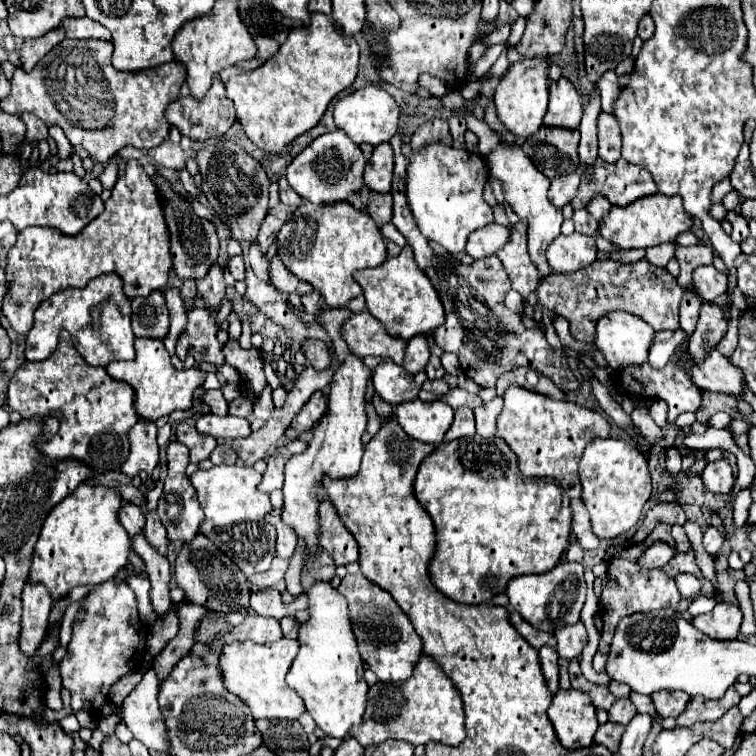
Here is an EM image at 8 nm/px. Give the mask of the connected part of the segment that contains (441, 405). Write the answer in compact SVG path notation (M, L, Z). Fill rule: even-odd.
M415 398L397 404L397 420L411 438L439 444L453 424L453 408L443 400L425 402Z

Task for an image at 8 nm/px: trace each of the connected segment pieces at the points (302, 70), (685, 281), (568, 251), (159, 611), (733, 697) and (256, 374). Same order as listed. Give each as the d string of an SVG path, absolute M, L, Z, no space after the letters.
M311 14L307 26L293 28L281 48L257 70L231 76L225 84L237 118L249 140L269 154L281 154L299 134L311 130L329 102L347 90L357 76L359 44L331 16Z
M675 246L675 258L679 260L681 266L681 274L679 274L679 284L681 288L689 286L691 288L691 274L697 266L703 264L713 264L713 248L709 246Z
M573 232L571 236L559 234L547 246L547 260L553 272L575 272L595 262L595 258L597 258L595 238L579 232Z
M135 536L133 538L133 550L143 558L147 576L151 580L151 604L153 612L157 614L157 620L161 620L167 610L171 608L171 596L169 596L169 580L171 580L171 568L167 558L159 556L145 540L145 536Z
M729 688L719 700L705 700L701 696L695 696L691 698L691 704L687 704L687 712L677 718L677 726L693 726L695 722L719 720L729 708L737 706L739 700L741 696L735 692L735 688Z
M229 338L229 342L223 346L223 356L225 356L225 362L237 370L245 388L251 390L255 396L259 396L267 386L267 380L263 374L263 358L259 350L257 348L243 350L237 338Z

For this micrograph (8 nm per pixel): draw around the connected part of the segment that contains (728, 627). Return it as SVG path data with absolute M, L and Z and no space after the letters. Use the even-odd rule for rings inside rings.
M717 602L717 606L711 612L695 616L693 626L713 640L733 640L739 636L741 618L743 614L739 606Z

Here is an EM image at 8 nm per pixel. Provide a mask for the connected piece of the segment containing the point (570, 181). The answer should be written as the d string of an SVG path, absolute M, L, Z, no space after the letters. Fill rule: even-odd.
M579 172L553 178L553 180L551 180L551 188L549 188L549 200L551 200L557 208L569 204L569 202L575 198L579 180L581 180L581 174L579 174Z

